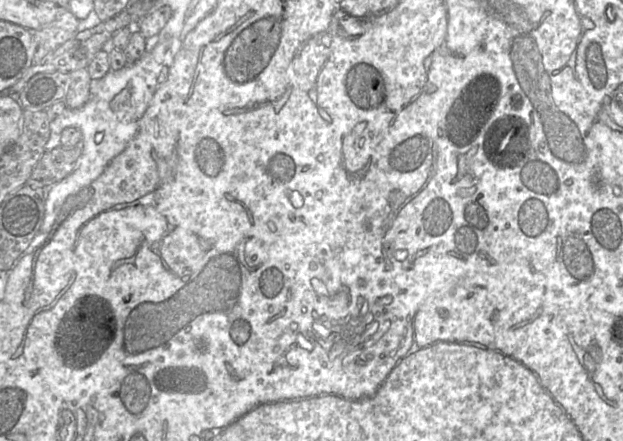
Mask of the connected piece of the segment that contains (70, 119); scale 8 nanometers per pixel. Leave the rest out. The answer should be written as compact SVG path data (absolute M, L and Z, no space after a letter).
M156 37L149 50L133 65L126 65L121 70L109 71L101 79L91 79L90 97L86 104L80 109L70 109L65 105L64 112L50 122L50 136L45 145L46 151L60 147L62 131L68 127L74 127L78 128L82 134L82 152L75 169L47 190L43 223L23 254L32 253L45 241L67 197L89 187L101 177L109 164L114 164L114 160L134 138L140 120L157 90L160 72L164 67L169 69L172 64L173 53L170 52L170 48L173 39L177 38L180 37Z

